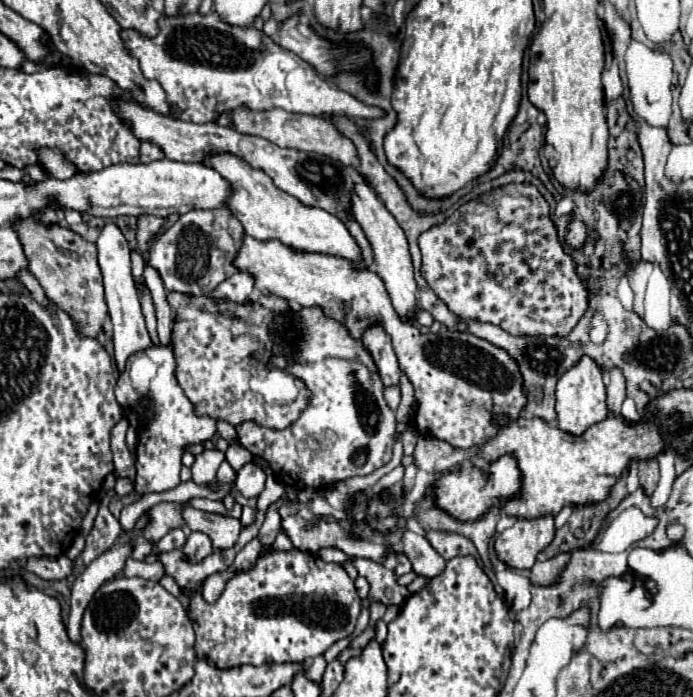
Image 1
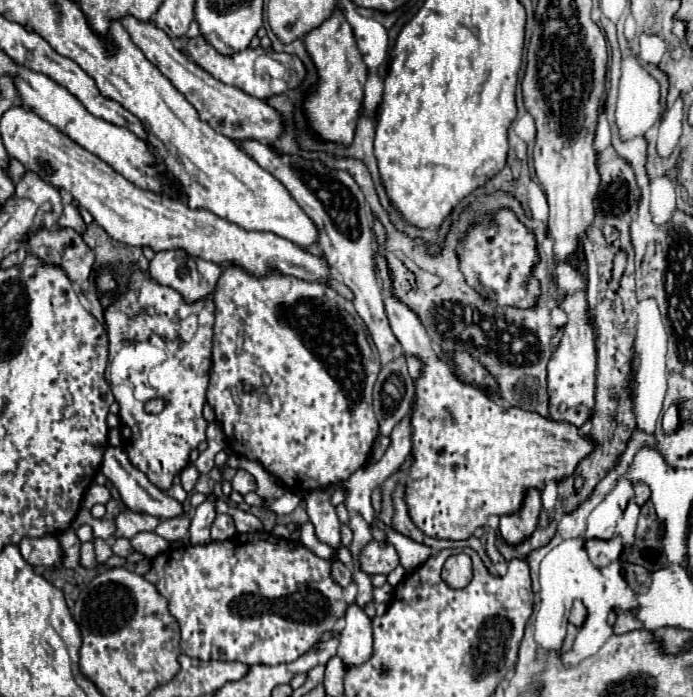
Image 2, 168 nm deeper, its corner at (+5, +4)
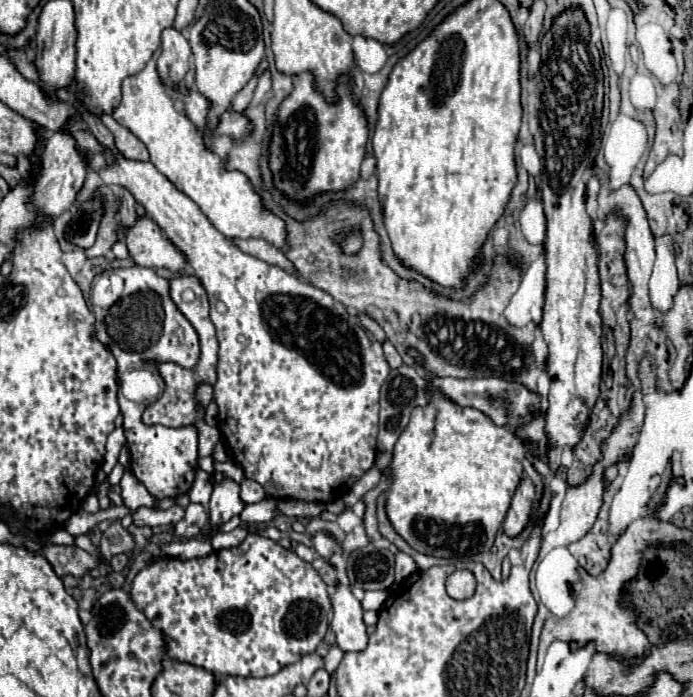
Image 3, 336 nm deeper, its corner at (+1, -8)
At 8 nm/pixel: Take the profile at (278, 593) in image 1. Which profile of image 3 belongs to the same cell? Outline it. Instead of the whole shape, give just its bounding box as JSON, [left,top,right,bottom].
[129,534,329,678]

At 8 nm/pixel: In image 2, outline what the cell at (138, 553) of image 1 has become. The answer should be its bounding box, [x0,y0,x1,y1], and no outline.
[113,538,133,556]

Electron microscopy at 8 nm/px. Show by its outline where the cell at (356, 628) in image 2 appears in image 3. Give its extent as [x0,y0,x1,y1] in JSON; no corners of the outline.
[331,584,367,652]

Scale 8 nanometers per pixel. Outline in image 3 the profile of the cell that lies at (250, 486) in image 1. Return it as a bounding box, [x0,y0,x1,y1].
[241,480,265,504]

